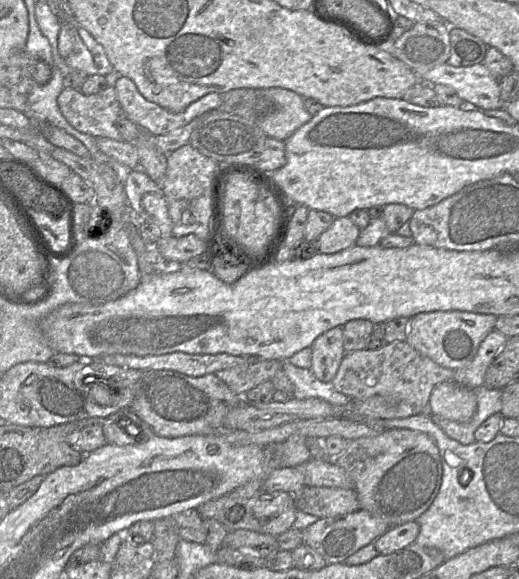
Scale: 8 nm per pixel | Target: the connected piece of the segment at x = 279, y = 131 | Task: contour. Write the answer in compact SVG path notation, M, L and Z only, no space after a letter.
M271 87L271 88L258 88L265 89L265 95L270 96L269 100L273 104L273 111L256 118L256 124L259 128L268 136L278 140L285 141L289 138L298 128L311 120L313 115L311 115L304 107L303 98L298 93L280 87Z

